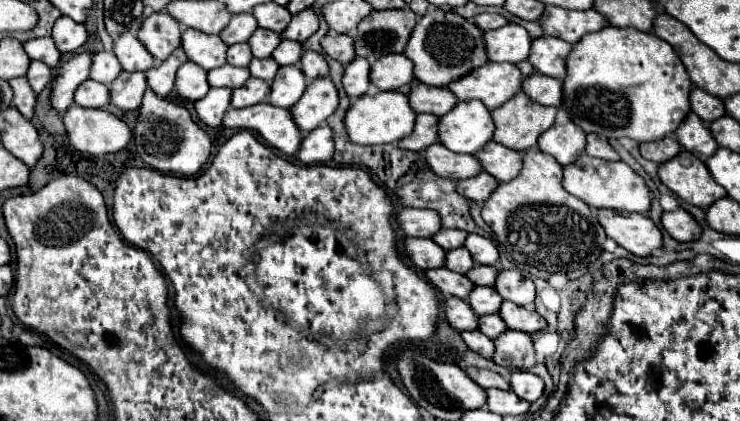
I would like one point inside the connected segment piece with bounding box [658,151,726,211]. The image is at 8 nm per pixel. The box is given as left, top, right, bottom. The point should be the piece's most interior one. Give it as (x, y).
(685, 176)

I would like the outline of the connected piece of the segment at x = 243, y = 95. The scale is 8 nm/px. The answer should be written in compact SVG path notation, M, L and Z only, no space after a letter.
M250 77L242 87L232 91L232 99L230 105L234 109L244 109L244 107L252 107L256 103L262 103L270 93L270 85L266 81L258 81L256 77Z

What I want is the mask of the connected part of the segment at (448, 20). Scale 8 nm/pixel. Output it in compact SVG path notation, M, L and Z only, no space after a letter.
M444 9L428 11L416 23L404 55L414 63L414 77L430 87L446 87L488 61L482 31L472 21Z

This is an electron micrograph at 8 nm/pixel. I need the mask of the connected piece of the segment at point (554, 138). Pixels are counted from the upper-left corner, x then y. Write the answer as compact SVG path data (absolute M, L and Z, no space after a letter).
M572 123L552 125L546 133L540 135L538 147L542 153L552 155L562 167L566 167L584 153L586 133Z

